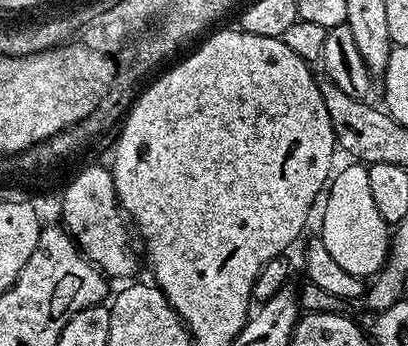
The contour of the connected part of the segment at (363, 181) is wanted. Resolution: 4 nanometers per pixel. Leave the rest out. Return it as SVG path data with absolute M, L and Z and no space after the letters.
M348 162L344 169L331 177L326 188L328 201L324 204L324 221L320 224L319 239L324 241L330 258L350 274L361 278L372 278L384 265L388 256L390 225L374 207L370 198L370 178L365 165Z

